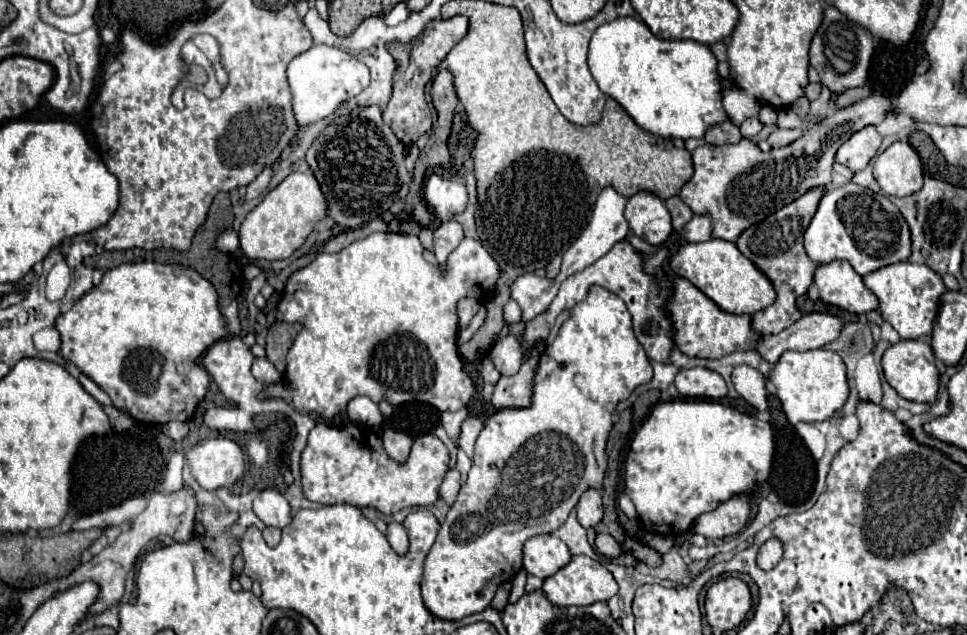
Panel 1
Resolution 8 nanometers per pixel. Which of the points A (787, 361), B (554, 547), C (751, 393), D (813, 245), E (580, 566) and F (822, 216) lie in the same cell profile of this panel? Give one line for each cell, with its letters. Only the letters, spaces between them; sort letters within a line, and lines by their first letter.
A
B
C
D F
E

